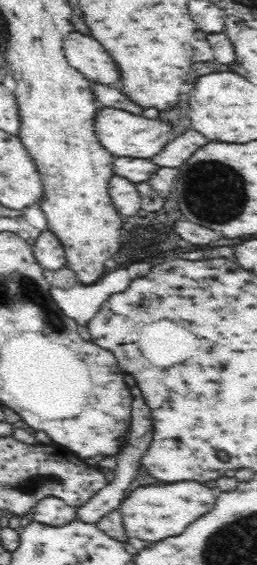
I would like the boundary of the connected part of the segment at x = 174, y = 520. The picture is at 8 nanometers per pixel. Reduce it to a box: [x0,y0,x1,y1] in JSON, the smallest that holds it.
[116,481,213,544]

